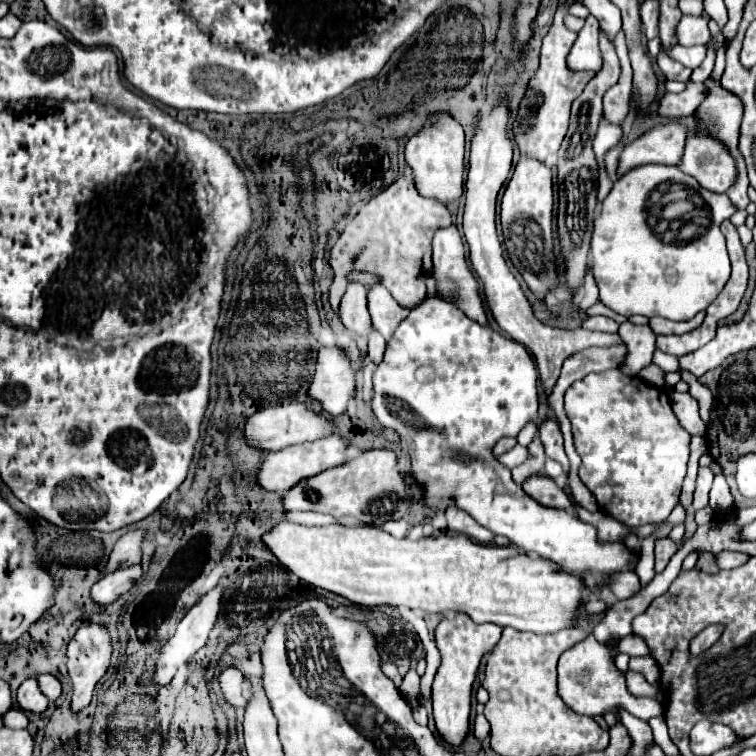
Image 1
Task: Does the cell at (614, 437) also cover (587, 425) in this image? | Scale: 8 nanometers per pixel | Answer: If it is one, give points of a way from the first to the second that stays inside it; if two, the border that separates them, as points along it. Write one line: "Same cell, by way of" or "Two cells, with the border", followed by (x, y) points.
Same cell, by way of (600, 436)

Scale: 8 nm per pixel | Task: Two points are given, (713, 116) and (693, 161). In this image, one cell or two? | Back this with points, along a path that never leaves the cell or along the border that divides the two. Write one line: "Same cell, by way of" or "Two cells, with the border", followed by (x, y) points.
Two cells, with the border (696, 112), (701, 121), (711, 129), (711, 133), (718, 136), (730, 148), (732, 154), (735, 155)

